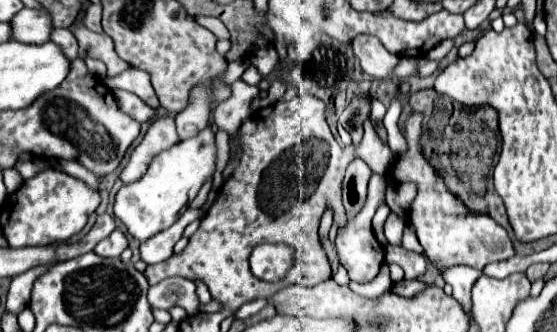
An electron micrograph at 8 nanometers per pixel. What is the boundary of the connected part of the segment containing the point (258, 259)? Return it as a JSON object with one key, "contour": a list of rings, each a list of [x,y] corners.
{"contour":[[[262,243],[256,245],[250,253],[250,267],[258,279],[272,279],[278,281],[286,275],[292,265],[294,249],[288,245],[270,245]]]}

